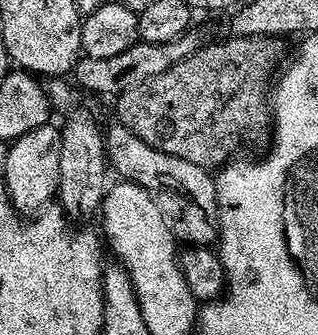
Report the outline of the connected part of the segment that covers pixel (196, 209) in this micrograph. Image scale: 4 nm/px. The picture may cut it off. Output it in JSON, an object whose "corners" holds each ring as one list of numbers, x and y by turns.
{"corners":[[117,121,111,122,112,125,109,128,108,126,104,131,104,140,106,143,106,158,108,160,109,166,112,168,113,174,114,171,118,174,117,178,119,180,135,183,136,185,140,185,147,193,148,197,152,197,152,201,156,201,156,209,160,209,160,217,164,217,164,221,168,225,168,229,174,234,175,240,179,244,189,245,192,247,209,247,211,245,217,244,218,242,218,202,216,201,216,189,214,188,214,175,211,174,207,168,201,167,200,165,196,165,192,161,184,161,180,157,172,157,168,153,164,153,163,151,158,151,152,145,148,145,144,141,140,141,140,137,136,137,129,129,126,128,123,123,119,123]]}

